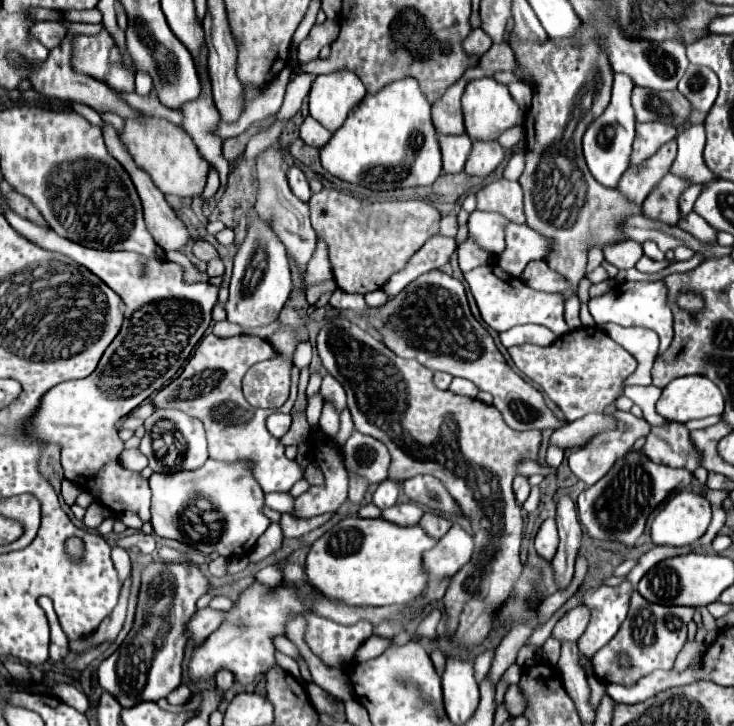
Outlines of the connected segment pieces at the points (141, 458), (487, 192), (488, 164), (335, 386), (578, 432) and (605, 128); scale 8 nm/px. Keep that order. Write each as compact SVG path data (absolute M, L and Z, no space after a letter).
M125 449L121 453L121 465L131 471L143 471L147 467L147 457L139 449Z
M499 179L477 191L477 209L503 213L513 223L525 223L523 191L519 181Z
M473 141L473 151L465 163L465 173L487 177L503 161L505 149L499 141Z
M331 375L323 377L321 397L323 397L323 401L331 401L331 403L335 405L337 413L341 413L341 411L347 407L347 403L345 403L345 391L343 391L343 387L339 385L339 381L335 381Z
M609 413L587 415L583 419L565 423L563 427L555 429L549 443L557 445L561 449L581 447L581 443L587 443L593 435L597 435L597 431L603 431L605 427L613 427L613 419L609 419Z
M615 73L613 77L615 77L613 97L609 107L593 125L589 125L589 129L583 135L583 153L585 153L587 167L603 187L617 187L617 181L631 165L631 145L635 137L635 115L629 101L633 91L633 81L625 73Z

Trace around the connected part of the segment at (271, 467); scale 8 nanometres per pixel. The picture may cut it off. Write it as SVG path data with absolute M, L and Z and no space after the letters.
M207 333L201 339L201 343L193 349L193 355L187 359L183 373L177 379L173 379L167 387L157 391L151 397L151 403L155 405L155 409L171 407L201 419L207 431L211 459L223 463L245 461L251 465L253 477L265 493L287 493L295 485L295 481L299 481L301 469L295 461L285 457L283 445L265 427L265 419L273 411L253 409L241 393L241 379L247 373L247 369L253 363L271 357L273 349L261 337L237 335L229 339L219 339L213 333Z

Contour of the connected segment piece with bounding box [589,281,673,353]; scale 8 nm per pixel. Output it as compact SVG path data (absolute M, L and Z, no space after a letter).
M629 281L629 283L617 283L613 291L593 297L589 301L589 311L597 325L601 323L617 323L621 327L647 327L653 329L659 339L661 347L659 353L663 353L671 339L673 339L673 315L667 305L667 287L663 281L655 283L643 283L643 281Z

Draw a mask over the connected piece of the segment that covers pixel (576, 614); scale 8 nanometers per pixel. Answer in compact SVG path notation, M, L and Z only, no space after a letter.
M575 607L557 621L551 637L557 641L575 643L583 635L585 623L589 623L589 611L585 611L585 607Z

